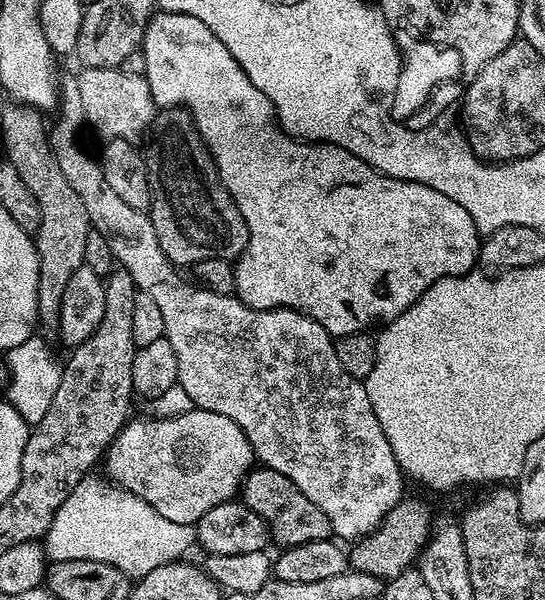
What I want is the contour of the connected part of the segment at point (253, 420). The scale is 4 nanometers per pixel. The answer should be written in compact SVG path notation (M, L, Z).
M78 110L61 116L56 121L55 128L50 128L49 131L51 151L55 154L57 165L61 165L61 173L65 173L65 181L69 181L69 185L73 185L73 193L77 193L77 197L81 197L81 205L85 205L85 213L89 217L93 230L108 239L114 262L122 270L127 271L129 277L133 277L136 288L142 294L150 297L157 305L157 309L161 309L161 321L165 321L163 334L169 341L169 345L173 345L173 357L177 357L178 386L183 387L184 393L195 402L192 404L198 410L221 413L221 417L229 417L229 421L233 421L233 425L237 425L241 429L241 433L245 433L249 445L255 451L256 460L264 467L277 469L277 473L285 473L285 477L289 477L289 481L293 481L293 485L297 485L297 489L301 489L301 493L305 493L305 497L309 497L309 501L313 501L313 505L317 505L317 509L321 509L321 513L325 513L325 517L329 517L331 530L336 536L340 535L340 537L338 536L340 540L358 541L364 535L376 531L389 511L397 506L400 499L404 498L405 476L399 467L397 457L393 457L393 449L377 421L377 413L373 413L373 405L369 405L369 393L364 380L349 377L349 373L345 373L345 369L341 369L341 361L337 361L337 349L333 336L321 325L317 325L317 321L313 321L309 316L302 315L301 312L288 307L274 307L271 311L258 311L245 305L235 295L218 295L212 291L204 291L194 282L188 281L186 283L179 276L182 274L177 270L175 264L169 261L169 257L165 257L165 253L161 249L161 241L157 241L157 233L153 229L150 218L140 208L128 205L109 185L109 181L105 181L102 162L96 156L94 159L83 148L82 141L78 139L79 123L81 127L81 115Z

